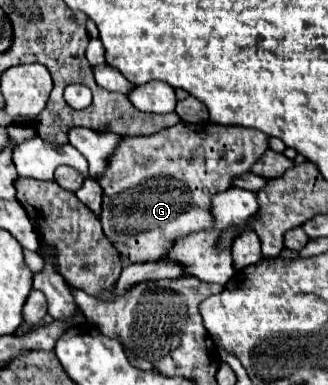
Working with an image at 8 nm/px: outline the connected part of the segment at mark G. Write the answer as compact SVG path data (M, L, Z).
M178 122L150 136L122 136L116 152L108 158L108 166L96 182L102 186L102 214L100 222L106 238L130 262L154 262L162 258L172 242L194 230L212 228L210 198L232 186L230 178L250 172L252 164L268 150L268 136L256 128L220 126L220 124L188 124Z

